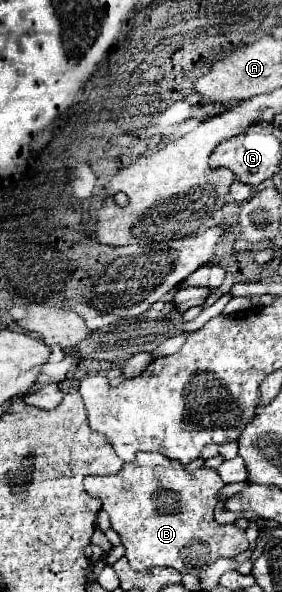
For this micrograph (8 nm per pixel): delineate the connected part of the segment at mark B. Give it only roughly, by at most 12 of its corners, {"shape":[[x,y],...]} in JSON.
{"shape":[[138,452],[86,476],[134,570],[200,576],[248,550],[212,468]]}

